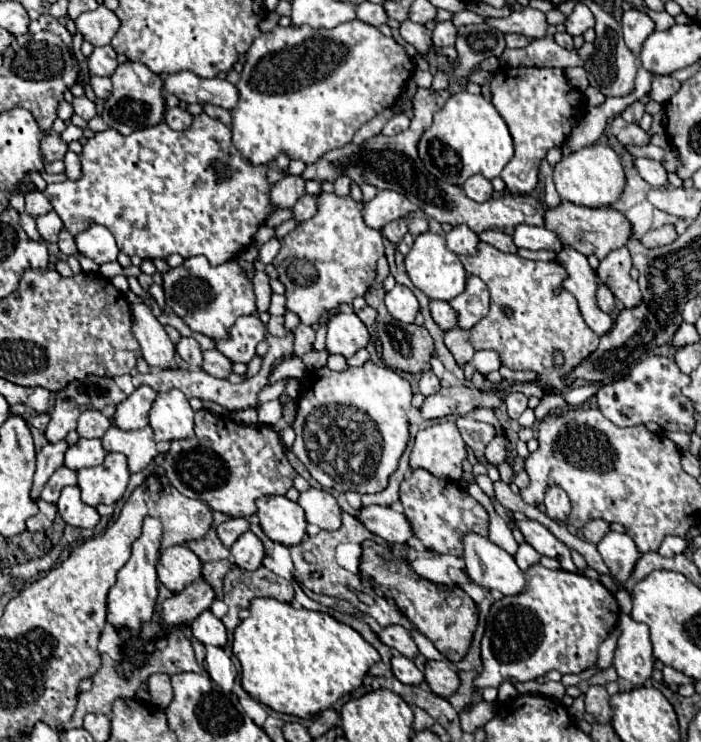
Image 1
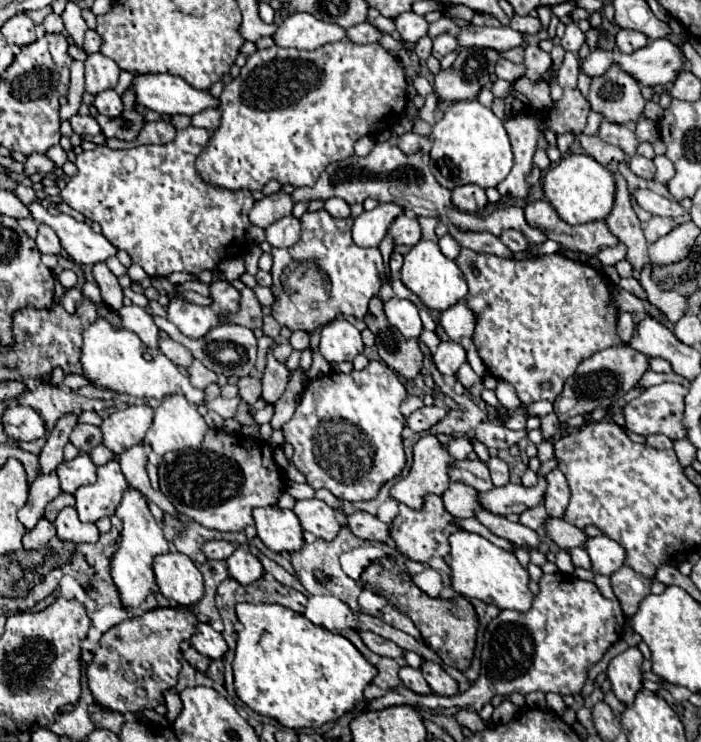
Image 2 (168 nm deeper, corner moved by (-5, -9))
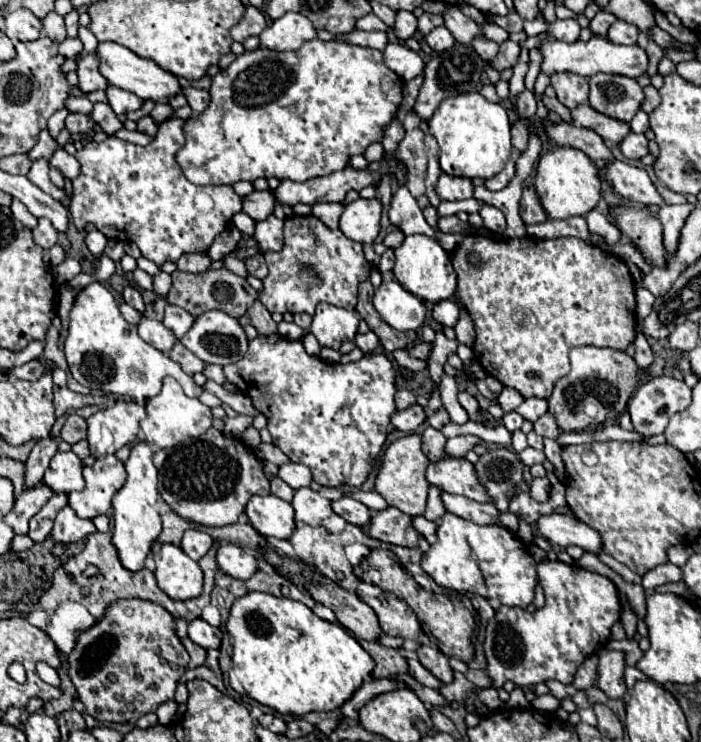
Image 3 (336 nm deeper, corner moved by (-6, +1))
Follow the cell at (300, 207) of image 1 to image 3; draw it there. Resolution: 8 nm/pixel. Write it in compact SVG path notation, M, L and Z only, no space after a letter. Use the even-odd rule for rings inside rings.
M271 214L263 222L257 222L253 240L257 242L259 254L279 252L283 248L283 220L279 220Z

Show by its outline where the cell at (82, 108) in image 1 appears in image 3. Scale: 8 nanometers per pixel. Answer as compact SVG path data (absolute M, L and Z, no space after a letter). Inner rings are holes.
M69 114L65 120L65 128L71 134L83 134L83 132L89 132L93 128L93 122L85 114Z

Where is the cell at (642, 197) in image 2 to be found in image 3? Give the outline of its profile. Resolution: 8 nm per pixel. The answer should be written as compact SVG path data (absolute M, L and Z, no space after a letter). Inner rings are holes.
M613 160L603 170L599 170L599 174L613 186L615 194L619 194L621 198L627 198L629 202L641 202L645 206L663 206L659 192L655 190L649 174L643 168Z

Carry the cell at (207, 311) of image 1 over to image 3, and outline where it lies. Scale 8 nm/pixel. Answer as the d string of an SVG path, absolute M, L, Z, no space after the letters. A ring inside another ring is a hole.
M171 304L165 306L163 324L165 324L177 338L181 338L181 336L191 328L191 322L195 322L195 318L193 318L191 314L187 314L185 310L181 310L179 306L171 306Z

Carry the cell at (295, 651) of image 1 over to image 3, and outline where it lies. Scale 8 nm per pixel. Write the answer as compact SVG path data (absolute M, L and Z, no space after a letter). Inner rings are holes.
M251 592L237 598L231 606L227 632L233 638L233 668L229 670L233 690L277 710L279 714L303 716L307 712L331 712L341 708L365 678L371 676L371 666L375 666L371 656L341 624L325 622L305 604L291 598L277 598L267 592Z

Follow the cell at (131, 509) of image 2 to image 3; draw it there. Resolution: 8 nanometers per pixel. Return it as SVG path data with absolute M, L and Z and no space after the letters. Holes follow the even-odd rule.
M139 442L131 448L131 456L125 462L127 480L123 488L113 496L113 512L115 512L115 532L113 544L117 546L119 560L127 570L141 570L145 566L145 558L151 550L151 544L161 534L161 516L155 508L157 504L157 470L151 462L153 450L149 442Z

